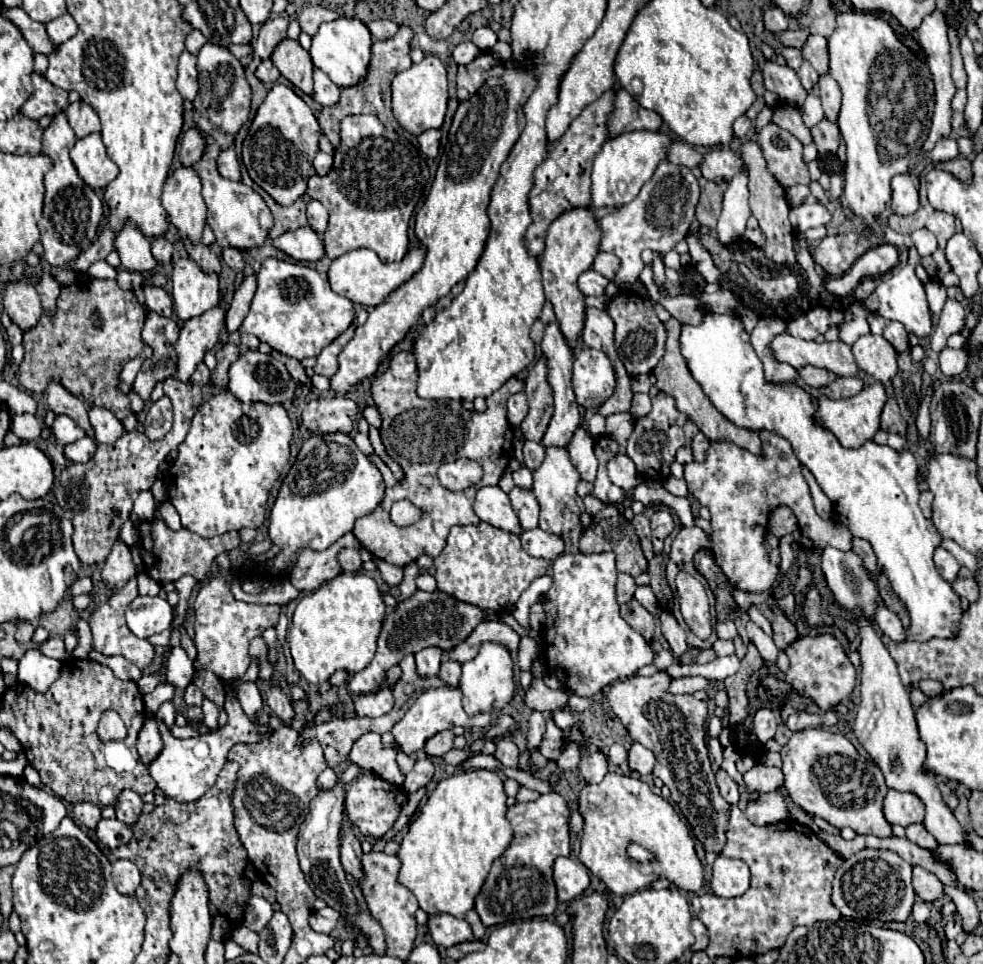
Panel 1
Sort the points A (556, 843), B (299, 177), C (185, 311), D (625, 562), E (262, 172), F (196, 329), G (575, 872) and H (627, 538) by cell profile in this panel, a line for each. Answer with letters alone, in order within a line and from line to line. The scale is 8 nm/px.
A
B E
C
D H
F
G

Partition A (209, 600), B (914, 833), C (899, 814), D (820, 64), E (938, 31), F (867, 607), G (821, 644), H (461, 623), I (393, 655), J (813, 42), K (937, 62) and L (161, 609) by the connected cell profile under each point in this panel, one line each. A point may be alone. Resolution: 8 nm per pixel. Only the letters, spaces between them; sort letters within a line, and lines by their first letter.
A
B
C
D J
E K
F
G
H I
L

